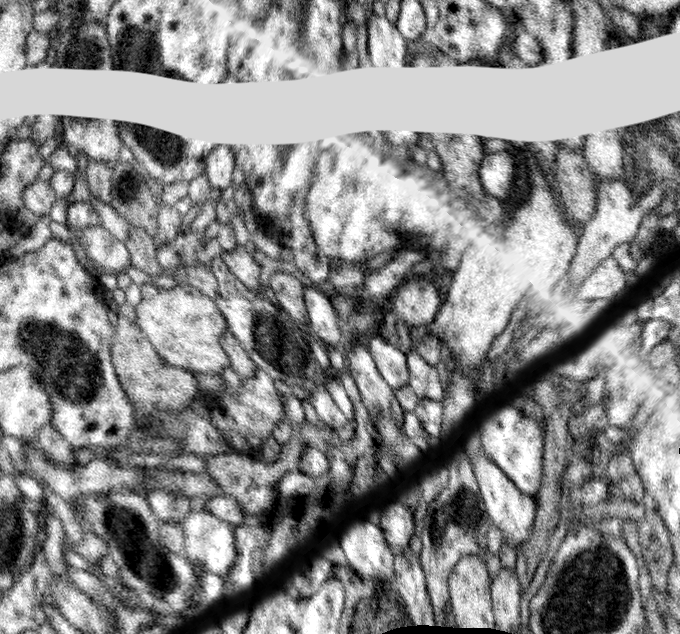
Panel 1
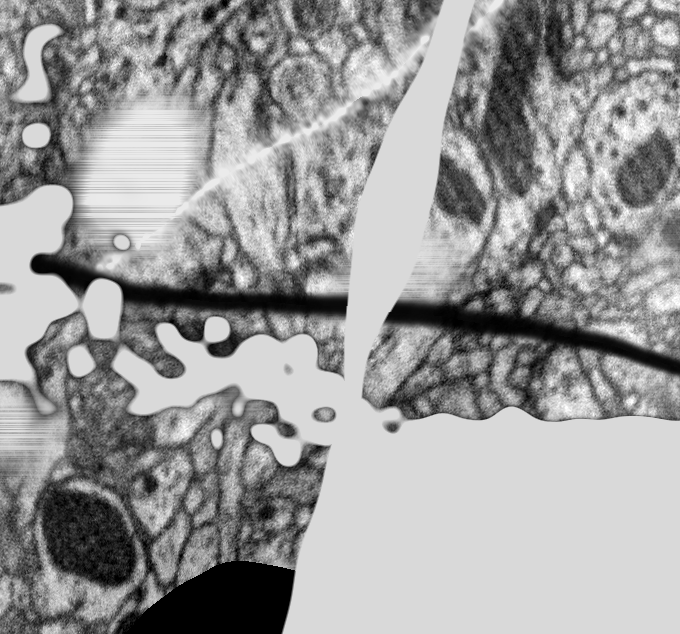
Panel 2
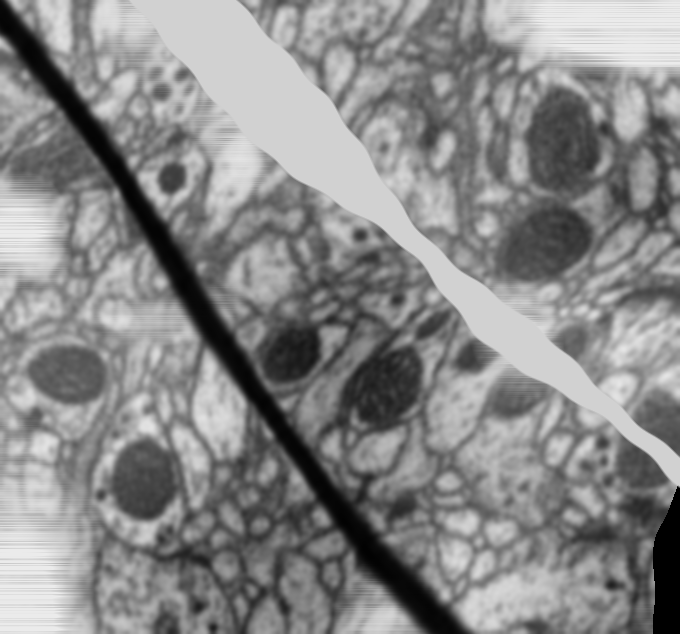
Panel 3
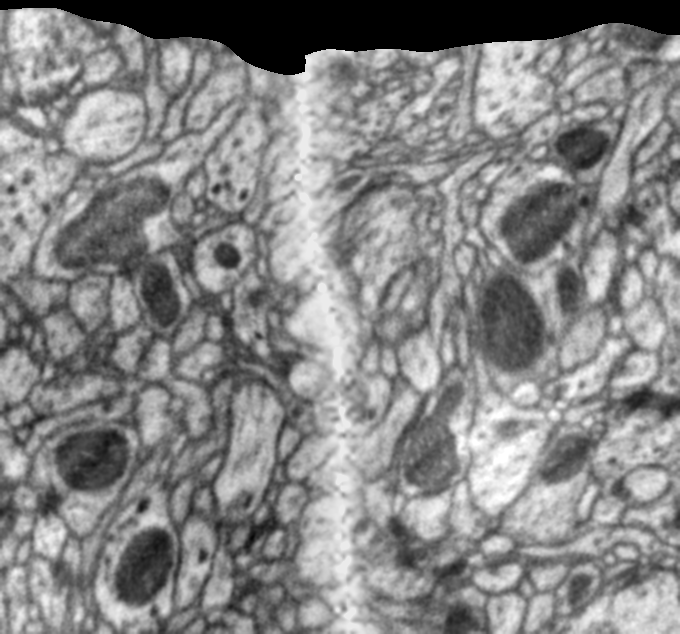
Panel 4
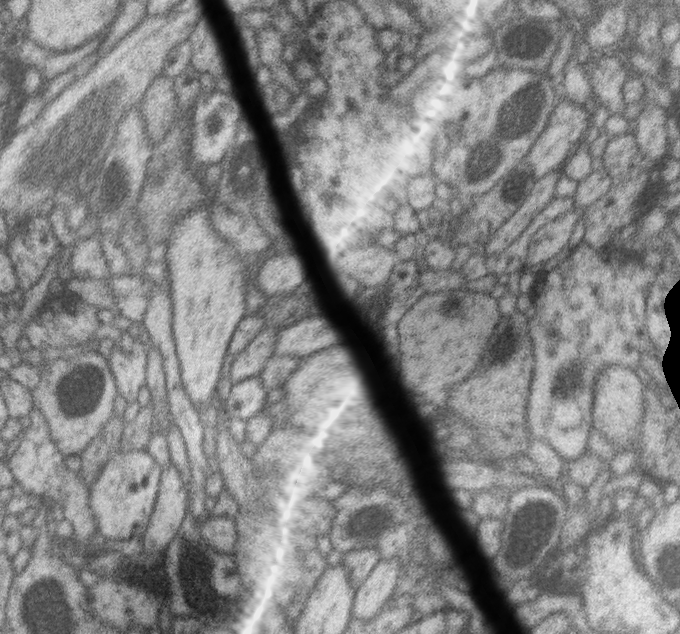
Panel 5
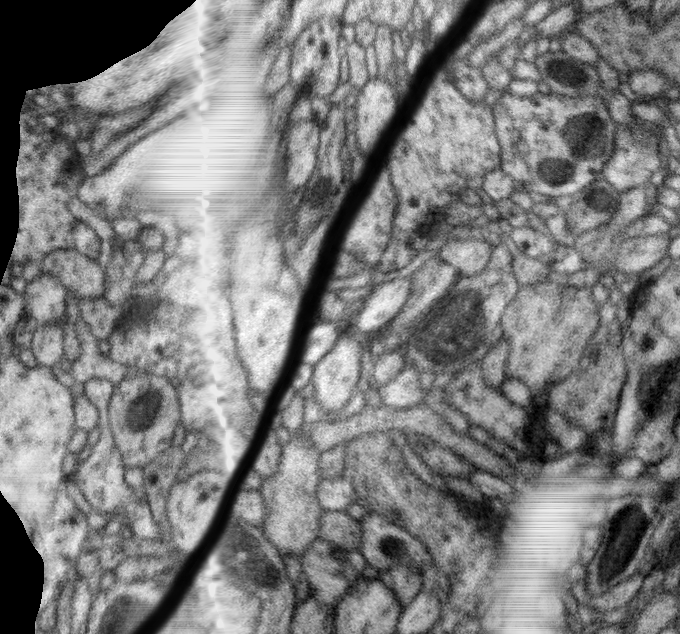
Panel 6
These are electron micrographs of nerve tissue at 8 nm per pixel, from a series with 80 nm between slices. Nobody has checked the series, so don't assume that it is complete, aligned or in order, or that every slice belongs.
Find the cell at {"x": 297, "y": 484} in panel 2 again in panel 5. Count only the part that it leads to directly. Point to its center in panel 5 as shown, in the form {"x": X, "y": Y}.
{"x": 314, "y": 514}

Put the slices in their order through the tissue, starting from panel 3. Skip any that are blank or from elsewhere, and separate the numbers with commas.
3, 4, 5, 6, 1, 2

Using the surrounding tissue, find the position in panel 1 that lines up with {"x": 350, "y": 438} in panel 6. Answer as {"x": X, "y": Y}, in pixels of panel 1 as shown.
{"x": 382, "y": 462}

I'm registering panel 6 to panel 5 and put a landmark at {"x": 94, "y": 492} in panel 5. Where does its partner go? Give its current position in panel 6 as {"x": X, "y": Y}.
{"x": 160, "y": 506}

